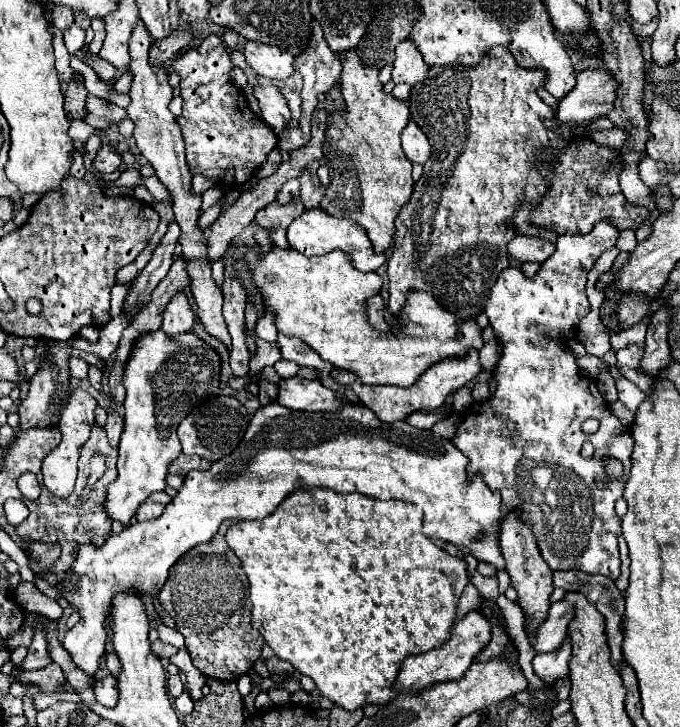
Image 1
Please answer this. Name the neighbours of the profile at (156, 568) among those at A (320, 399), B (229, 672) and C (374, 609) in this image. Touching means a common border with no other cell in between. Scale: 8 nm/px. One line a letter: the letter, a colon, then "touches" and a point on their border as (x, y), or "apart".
A: touches (311, 411)
B: touches (194, 547)
C: touches (406, 502)

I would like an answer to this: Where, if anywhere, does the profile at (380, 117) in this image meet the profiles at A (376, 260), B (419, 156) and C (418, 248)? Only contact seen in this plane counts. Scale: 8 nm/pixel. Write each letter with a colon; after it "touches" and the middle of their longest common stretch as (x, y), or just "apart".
A: touches (357, 223)
B: touches (401, 146)
C: touches (399, 212)

